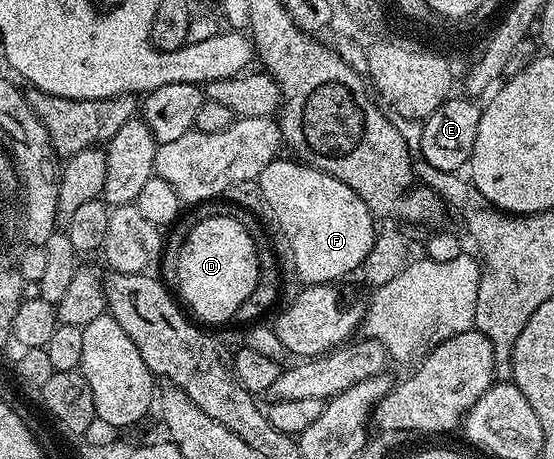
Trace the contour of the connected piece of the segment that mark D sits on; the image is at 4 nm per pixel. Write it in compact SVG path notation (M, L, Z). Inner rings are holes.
M210 214L204 218L186 233L177 251L175 291L180 302L202 319L197 318L202 324L225 323L236 316L239 305L255 291L260 257L251 233L237 219Z

